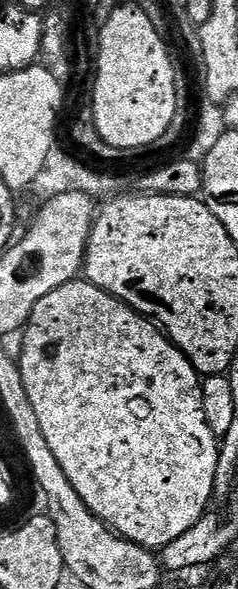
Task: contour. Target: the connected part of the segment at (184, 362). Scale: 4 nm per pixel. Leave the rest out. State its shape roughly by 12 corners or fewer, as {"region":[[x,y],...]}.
{"region":[[79,277],[24,389],[72,489],[161,549],[215,498],[202,379]]}

